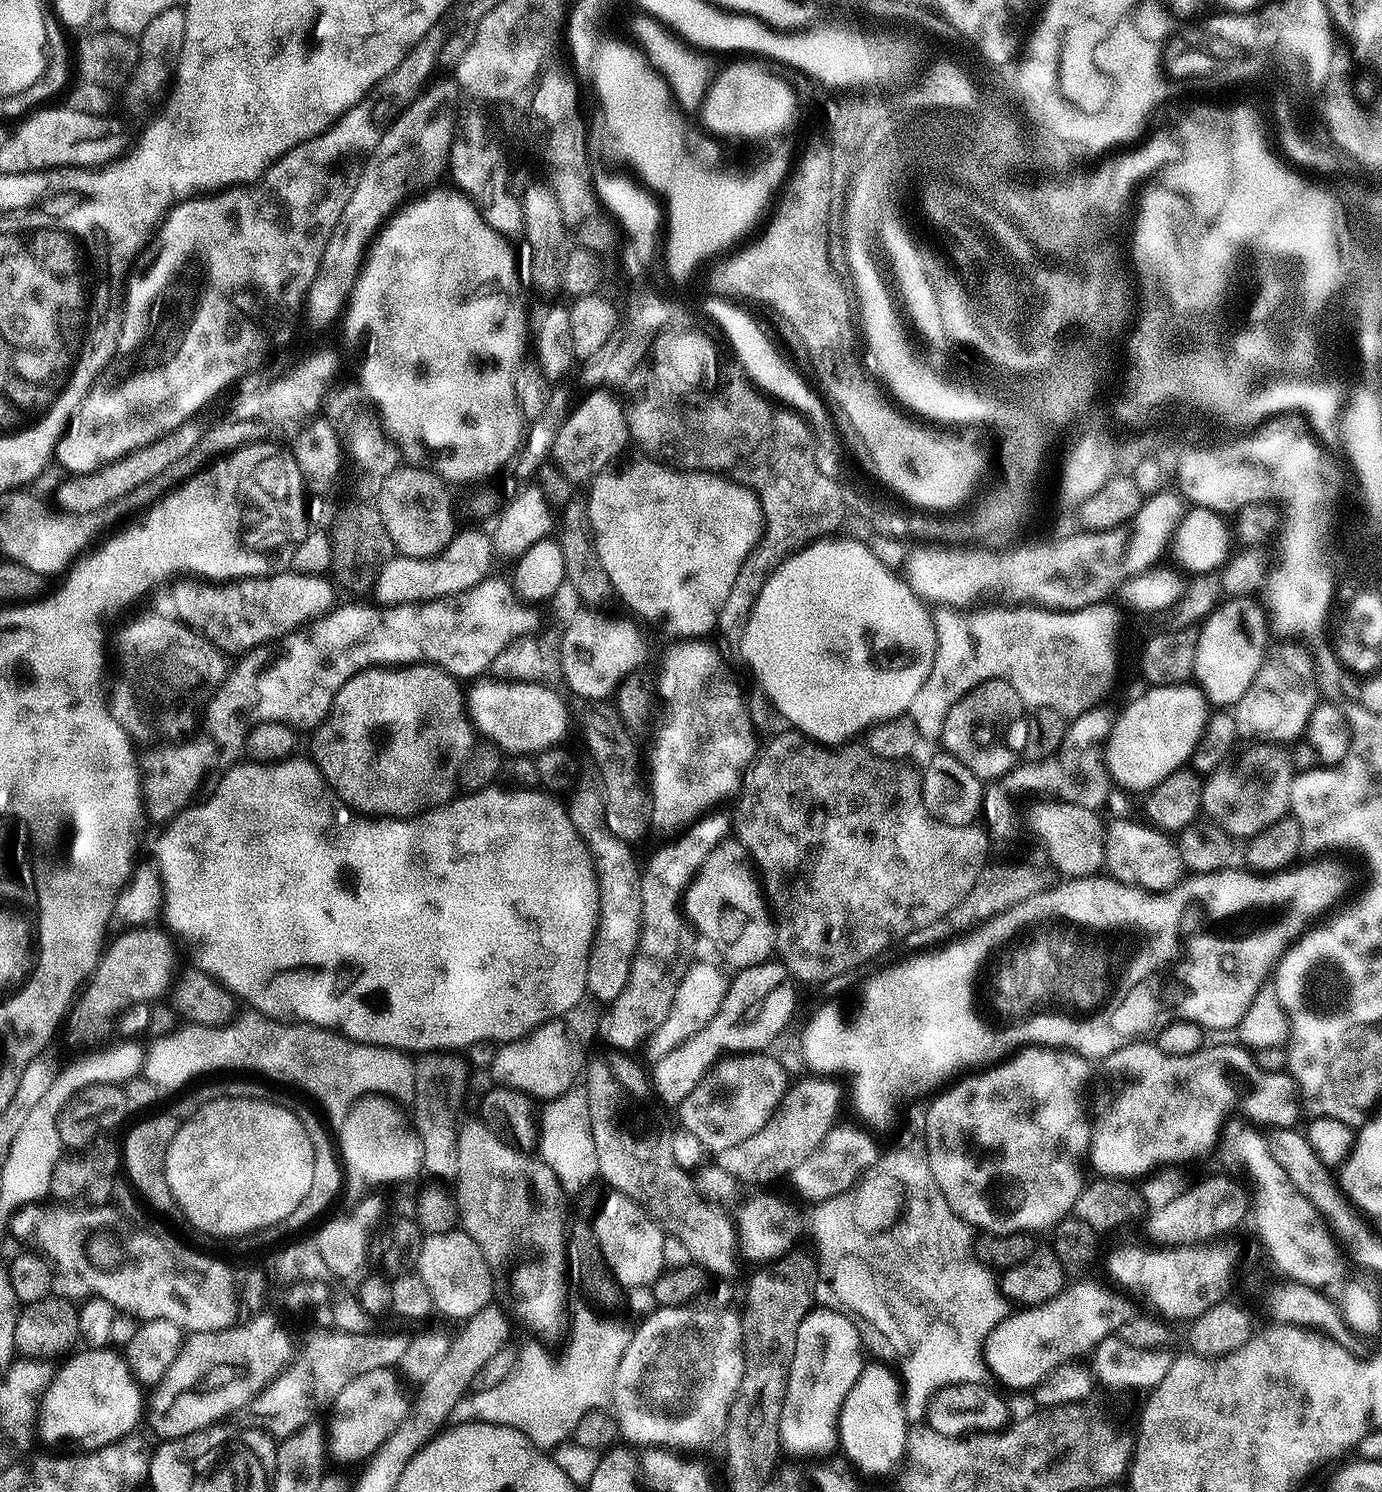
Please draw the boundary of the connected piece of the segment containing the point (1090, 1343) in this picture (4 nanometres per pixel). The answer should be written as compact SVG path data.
M1084 1280L1081 1284L1069 1283L1053 1300L1048 1300L1047 1303L1035 1308L1016 1312L1018 1313L1014 1316L1005 1315L1004 1319L998 1322L998 1326L990 1330L990 1334L984 1339L982 1360L987 1371L993 1372L1006 1387L1027 1388L1027 1390L1032 1390L1047 1380L1056 1368L1075 1361L1075 1356L1087 1357L1096 1345L1119 1330L1126 1319L1123 1304L1116 1302L1102 1289L1094 1286L1090 1280Z

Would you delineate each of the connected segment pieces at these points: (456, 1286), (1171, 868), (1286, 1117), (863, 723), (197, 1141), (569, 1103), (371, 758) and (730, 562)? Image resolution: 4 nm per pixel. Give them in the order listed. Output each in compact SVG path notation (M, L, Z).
M463 1230L425 1235L416 1268L422 1282L426 1282L426 1287L430 1289L433 1309L456 1320L455 1322L469 1320L471 1316L478 1314L478 1310L493 1303L492 1272L482 1250L478 1250L478 1242L474 1242L474 1238L470 1238Z
M1124 818L1114 824L1114 854L1105 851L1104 863L1113 879L1150 894L1171 891L1186 874L1179 845L1169 835L1151 825Z
M1137 1042L1130 1046L1122 1046L1122 1050L1114 1050L1114 1054L1110 1054L1099 1065L1100 1077L1095 1077L1094 1088L1096 1084L1096 1097L1090 1100L1090 1119L1092 1122L1092 1146L1090 1149L1090 1164L1097 1168L1099 1175L1104 1178L1136 1178L1132 1176L1145 1177L1147 1174L1155 1173L1157 1170L1163 1169L1165 1166L1183 1165L1183 1160L1190 1160L1194 1156L1199 1157L1204 1154L1204 1144L1208 1144L1208 1140L1212 1139L1212 1080L1216 1080L1216 1076L1230 1076L1230 1069L1233 1073L1241 1072L1242 1075L1248 1076L1248 1113L1246 1113L1249 1121L1255 1122L1260 1126L1269 1126L1270 1128L1284 1127L1295 1129L1300 1123L1300 1112L1302 1113L1302 1099L1300 1089L1296 1087L1296 1079L1287 1071L1282 1072L1264 1072L1256 1065L1253 1053L1243 1046L1235 1046L1231 1048L1228 1044L1220 1044L1217 1048L1211 1046L1205 1047L1203 1050L1190 1054L1189 1056L1171 1056L1170 1054L1162 1054L1162 1050L1157 1048L1152 1042Z
M821 538L813 540L811 544L805 544L803 548L795 551L792 555L786 557L774 571L764 581L762 590L758 594L758 598L754 602L752 607L752 613L748 615L748 621L744 623L744 630L738 637L738 643L740 643L740 656L748 663L748 668L752 671L754 679L760 683L760 688L764 691L764 696L770 703L776 707L776 712L785 720L785 725L791 726L800 735L807 737L809 741L815 742L820 746L840 746L845 742L851 741L853 738L861 732L861 734L867 733L869 730L875 728L877 725L884 724L887 720L893 720L895 716L903 716L908 711L910 702L914 702L914 694L918 694L918 690L922 690L922 682L926 682L926 678L930 678L930 670L934 666L934 654L936 653L936 622L933 613L930 611L929 605L925 601L921 600L916 595L915 590L908 584L907 579L903 575L895 576L878 557L872 553L873 549L869 545L865 544L863 540L859 538L853 538L853 540L832 540L836 538Z
M221 1098L202 1106L198 1114L194 1114L177 1127L174 1142L170 1142L170 1150L166 1152L166 1182L170 1182L170 1194L174 1194L183 1219L189 1220L198 1231L205 1232L208 1236L232 1236L232 1238L250 1235L252 1232L262 1231L263 1228L282 1222L282 1218L286 1218L286 1214L291 1214L294 1206L298 1206L298 1202L306 1198L306 1193L310 1191L310 1181L314 1175L314 1146L302 1122L296 1117L295 1111L291 1107L283 1108L282 1105L276 1103L272 1100Z
M574 1086L557 1100L547 1101L538 1112L538 1155L554 1170L556 1181L565 1193L580 1192L598 1176L598 1154L594 1154L594 1138L590 1134L590 1110L586 1090Z
M406 664L403 666L381 666L378 668L368 668L364 672L359 672L354 678L350 678L350 682L346 682L346 686L342 686L342 690L338 690L338 694L334 698L332 708L328 711L328 717L321 722L319 728L315 729L311 733L312 736L312 753L310 753L310 759L313 764L316 765L316 769L321 772L324 776L324 783L330 789L332 795L336 796L346 805L347 808L352 809L353 812L367 816L369 818L407 818L410 816L419 816L422 812L428 812L431 808L440 808L442 805L448 803L449 800L453 799L457 795L458 785L460 783L460 771L464 769L464 764L468 760L468 756L472 752L473 748L478 743L478 733L472 723L472 717L468 714L468 706L466 703L466 692L462 687L460 689L461 681L455 676L451 676L449 672L444 671L442 668L437 668L434 664Z
M640 458L633 464L624 464L621 468L617 466L609 467L601 472L596 479L592 480L587 489L586 503L588 506L588 527L592 533L592 547L596 550L596 561L600 564L606 574L608 581L612 583L613 593L633 612L633 617L639 618L645 625L653 624L656 628L661 628L668 636L676 636L677 641L692 642L697 638L704 638L708 631L716 628L716 623L720 617L722 605L730 594L730 589L734 586L734 578L738 578L738 570L742 562L746 562L748 555L756 549L756 543L760 541L760 535L764 533L764 515L762 506L758 498L752 493L751 488L743 483L735 484L724 474L714 472L693 472L691 470L677 470L672 466L665 466L652 458Z

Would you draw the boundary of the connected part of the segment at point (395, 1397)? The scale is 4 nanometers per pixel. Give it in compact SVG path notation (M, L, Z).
M383 1368L382 1370L370 1370L366 1374L358 1374L358 1378L342 1386L342 1390L330 1406L332 1407L332 1422L328 1422L326 1426L328 1448L331 1459L335 1463L337 1460L340 1464L352 1464L358 1460L362 1462L367 1458L375 1457L379 1453L382 1442L386 1442L386 1438L390 1438L390 1434L394 1434L394 1430L398 1430L402 1422L406 1422L410 1409L410 1396L408 1398L404 1393L399 1379L401 1380L401 1377L393 1369Z

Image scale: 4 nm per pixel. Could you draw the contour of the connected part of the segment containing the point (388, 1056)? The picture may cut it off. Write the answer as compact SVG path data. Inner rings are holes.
M251 1010L245 1013L245 1016L243 1013L232 1023L218 1028L185 1023L171 1035L153 1039L146 1048L142 1074L147 1080L154 1082L154 1086L158 1086L161 1094L176 1091L179 1093L187 1080L192 1080L203 1072L255 1074L268 1082L277 1080L280 1084L301 1088L306 1095L313 1096L324 1107L323 1115L333 1122L343 1120L351 1109L365 1098L391 1098L396 1102L408 1102L416 1095L416 1064L411 1055L395 1052L392 1048L378 1048L373 1044L354 1042L338 1032L314 1028L310 1024L272 1020L269 1016L261 1016Z

